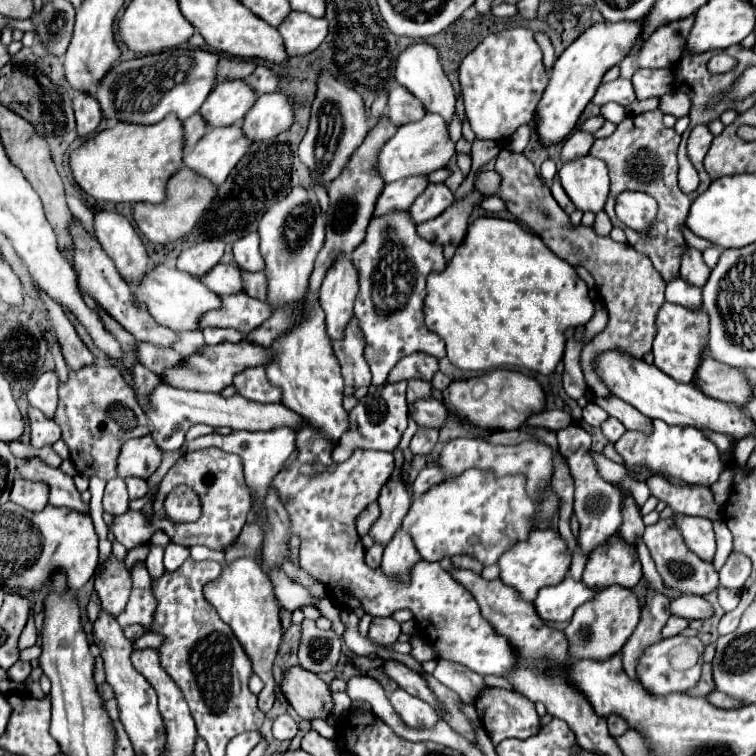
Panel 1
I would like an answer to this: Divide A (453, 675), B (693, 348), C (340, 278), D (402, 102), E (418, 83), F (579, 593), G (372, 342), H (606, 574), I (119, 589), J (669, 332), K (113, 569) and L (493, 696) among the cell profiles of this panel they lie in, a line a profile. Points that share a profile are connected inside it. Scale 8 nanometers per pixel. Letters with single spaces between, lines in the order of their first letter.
A
B J
C
D
E
F
G
H
I K
L

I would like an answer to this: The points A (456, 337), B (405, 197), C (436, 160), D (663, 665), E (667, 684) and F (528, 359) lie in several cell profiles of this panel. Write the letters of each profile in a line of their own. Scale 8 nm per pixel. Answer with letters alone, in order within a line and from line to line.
A F
B
C
D E

